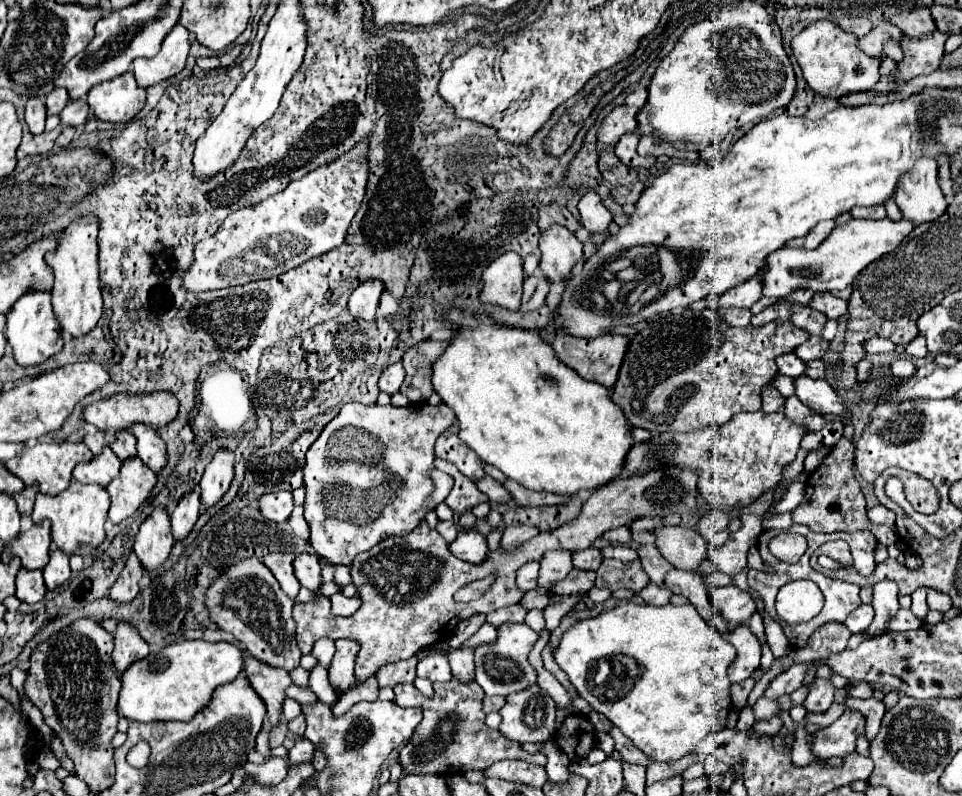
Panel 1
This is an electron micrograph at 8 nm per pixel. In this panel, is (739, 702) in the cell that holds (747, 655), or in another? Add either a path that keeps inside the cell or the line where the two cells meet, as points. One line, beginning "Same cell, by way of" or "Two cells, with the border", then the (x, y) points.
Two cells, with the border (731, 684), (743, 684), (743, 682), (746, 682), (750, 677), (752, 677), (752, 675), (755, 672), (760, 671)

